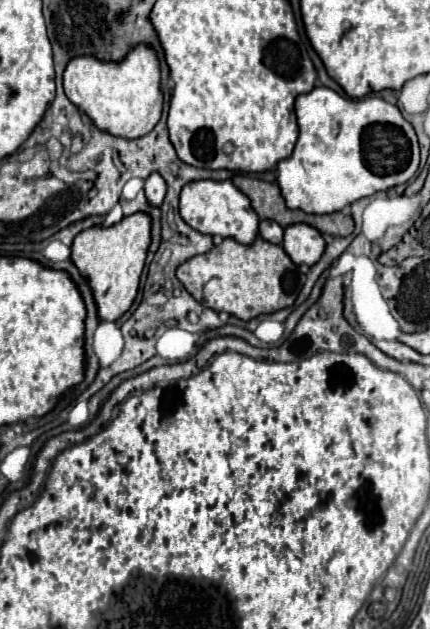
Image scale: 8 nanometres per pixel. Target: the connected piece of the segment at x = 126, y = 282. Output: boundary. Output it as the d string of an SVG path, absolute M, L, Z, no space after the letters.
M141 212L123 218L115 226L93 226L75 236L71 244L71 262L77 266L77 270L93 290L93 300L97 304L97 316L101 322L119 320L131 308L139 290L139 278L145 266L149 244L151 218Z

